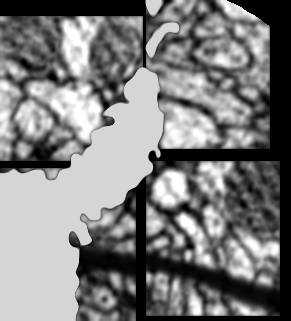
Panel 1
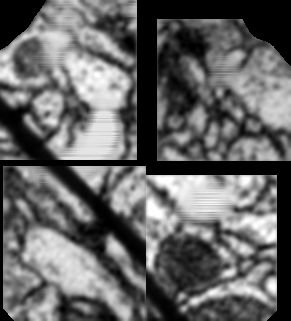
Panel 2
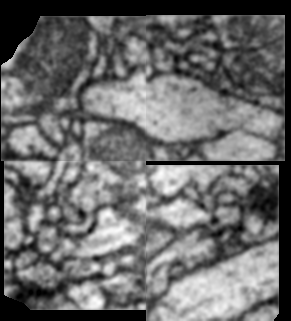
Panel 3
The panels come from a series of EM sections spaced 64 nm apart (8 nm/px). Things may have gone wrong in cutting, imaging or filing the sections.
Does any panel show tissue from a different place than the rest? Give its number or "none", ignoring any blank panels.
3

